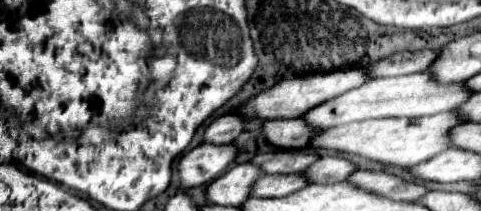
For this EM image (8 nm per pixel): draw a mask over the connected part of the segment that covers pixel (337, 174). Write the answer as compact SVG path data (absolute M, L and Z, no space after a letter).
M319 157L301 175L309 183L341 183L355 171L355 165L341 157Z

